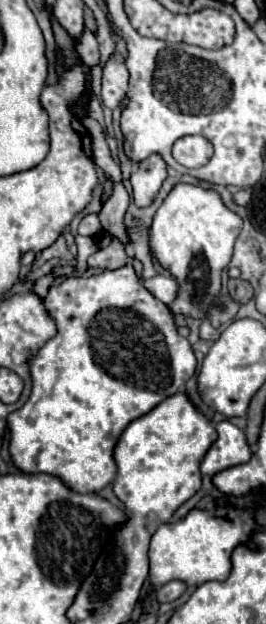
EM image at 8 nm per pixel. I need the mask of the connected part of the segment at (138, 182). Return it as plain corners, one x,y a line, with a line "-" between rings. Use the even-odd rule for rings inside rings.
151,155
143,163
135,165
131,173
135,205
149,207
155,201
165,179
167,179
167,165
159,155

